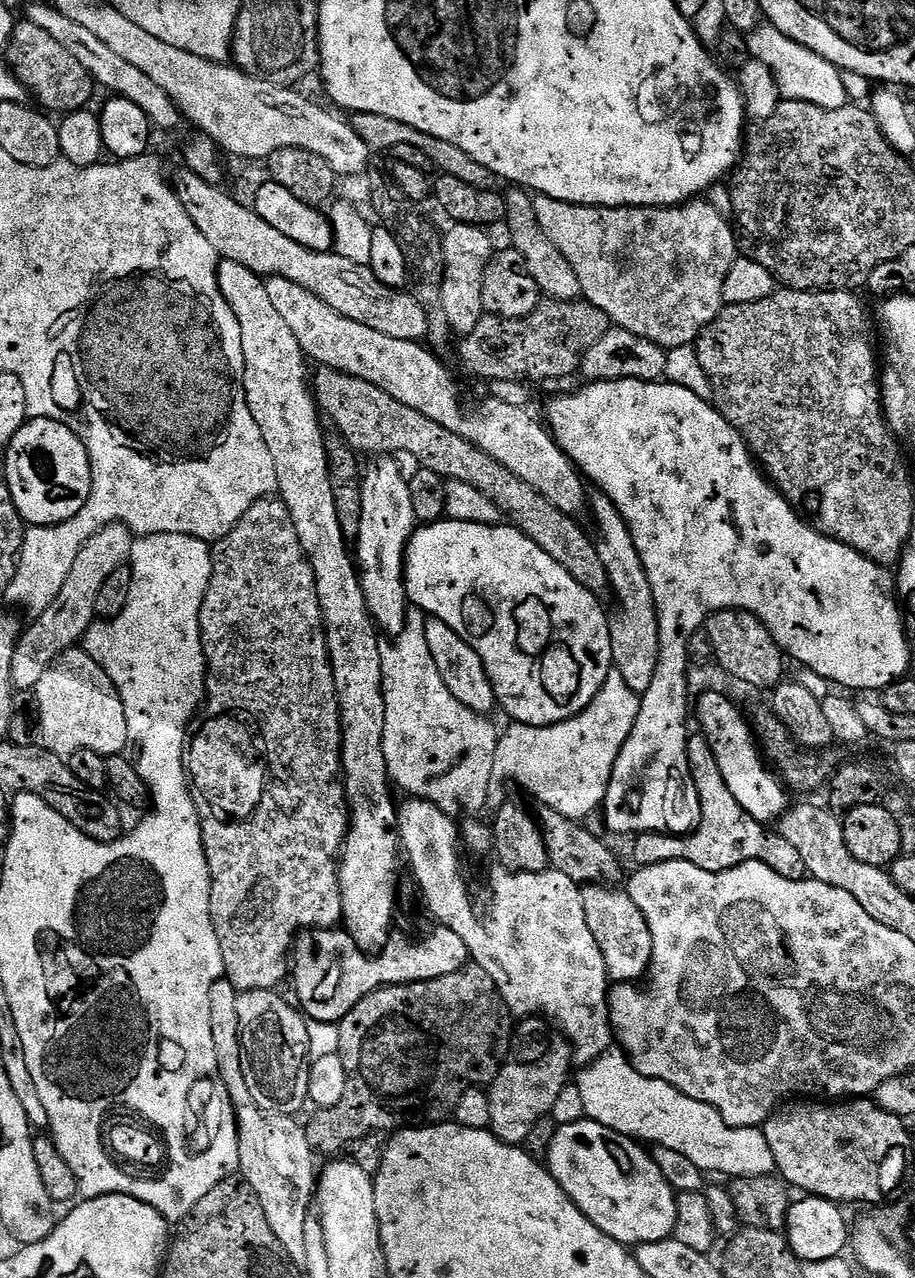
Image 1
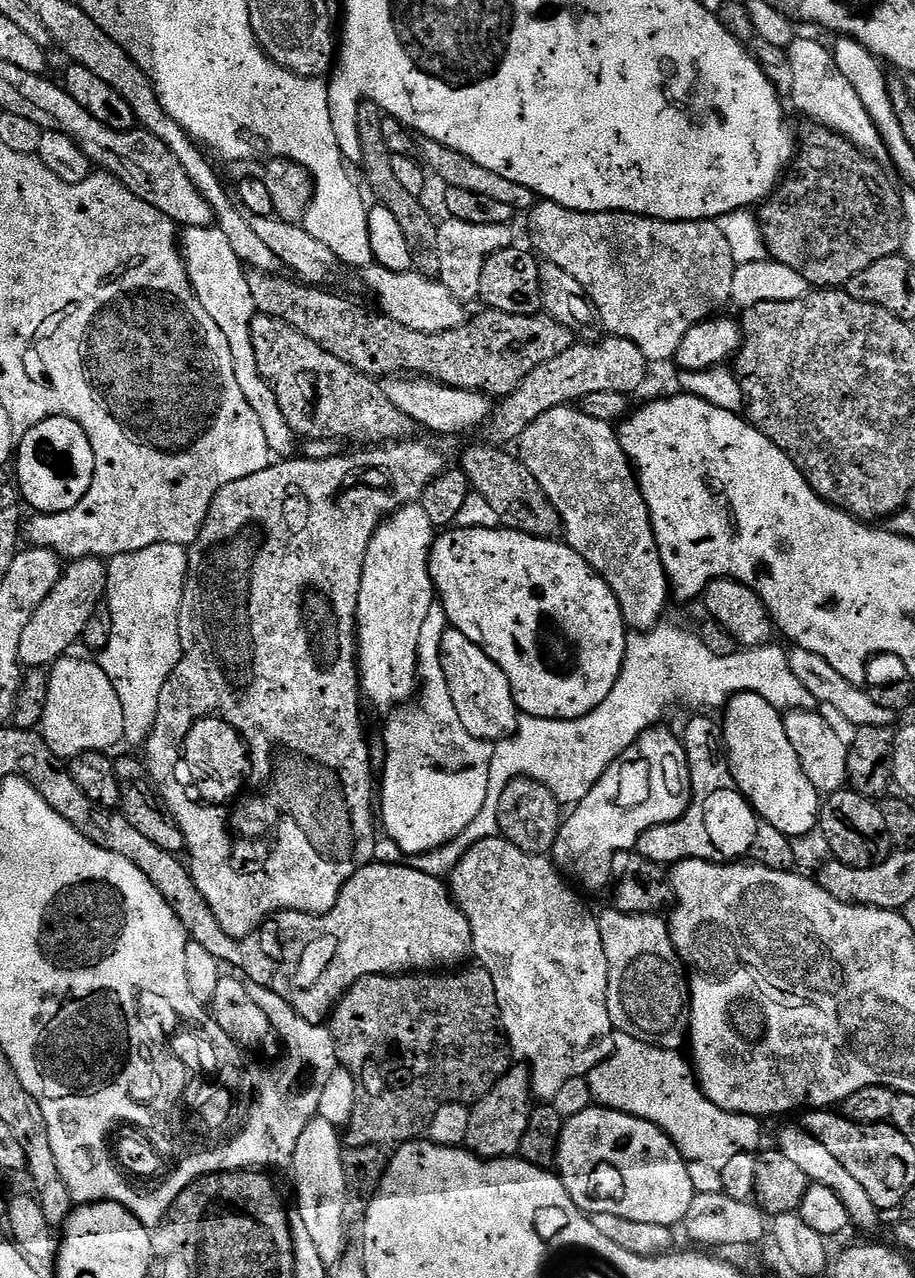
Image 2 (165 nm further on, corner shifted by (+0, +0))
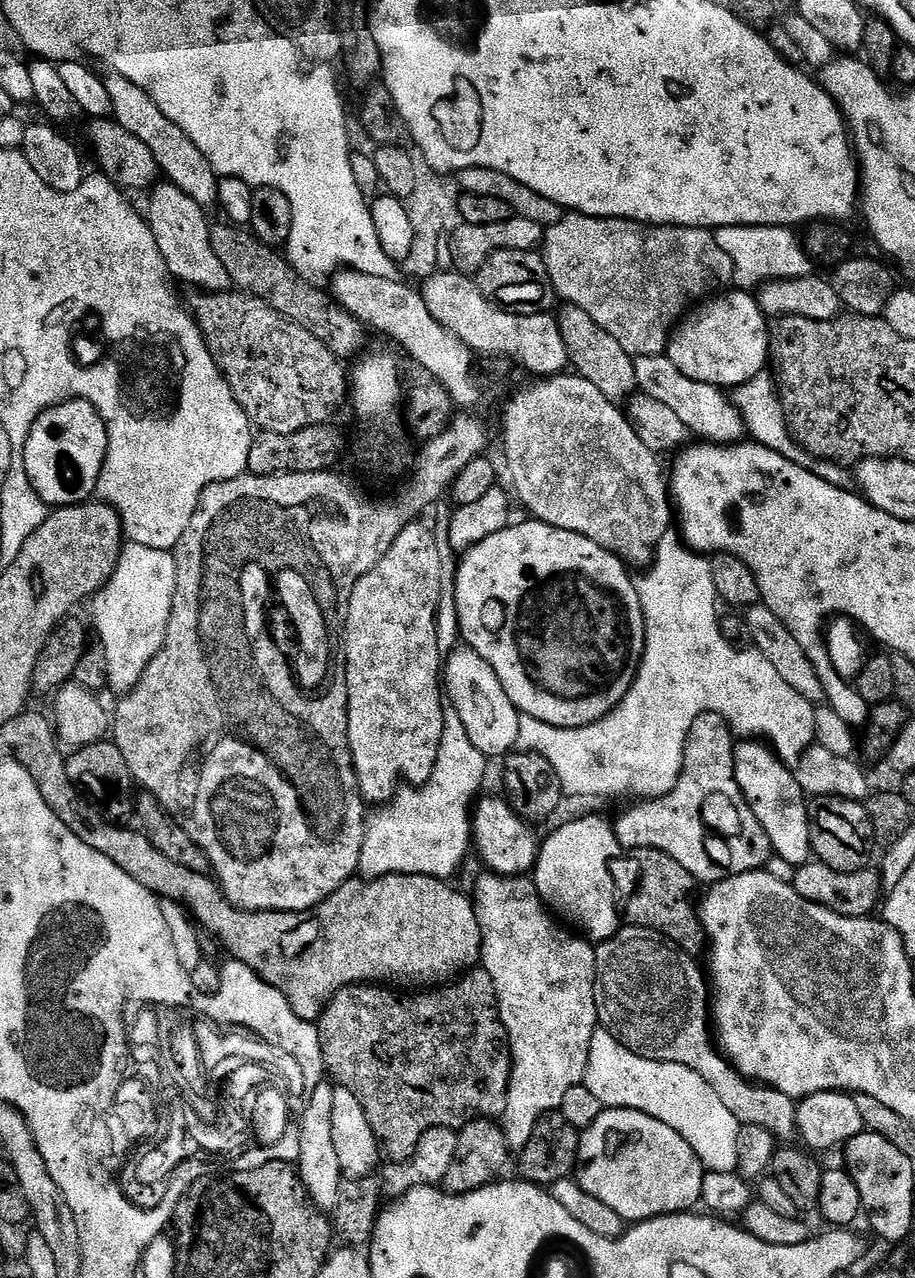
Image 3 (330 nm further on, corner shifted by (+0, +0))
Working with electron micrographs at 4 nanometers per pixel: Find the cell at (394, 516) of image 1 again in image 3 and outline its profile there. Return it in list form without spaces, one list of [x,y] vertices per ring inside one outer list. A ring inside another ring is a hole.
[[[424,522],[406,525],[402,534],[394,538],[394,546],[386,550],[386,558],[354,586],[342,633],[342,682],[348,691],[348,744],[352,748],[359,795],[364,795],[372,806],[387,804],[405,782],[412,786],[427,782],[438,762],[444,733],[446,700],[442,695],[442,650],[438,646],[436,611],[446,561],[435,534],[420,523]]]

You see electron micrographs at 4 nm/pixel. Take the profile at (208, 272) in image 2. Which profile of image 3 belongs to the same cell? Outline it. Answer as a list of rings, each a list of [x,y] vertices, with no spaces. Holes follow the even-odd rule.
[[[167,182],[157,183],[150,195],[152,201],[148,204],[146,219],[168,267],[169,277],[180,279],[184,284],[193,284],[200,292],[229,291],[233,282],[230,274],[226,274],[226,266],[218,262],[218,254],[214,254],[209,213],[205,208],[194,202],[190,194],[182,194],[178,186]]]

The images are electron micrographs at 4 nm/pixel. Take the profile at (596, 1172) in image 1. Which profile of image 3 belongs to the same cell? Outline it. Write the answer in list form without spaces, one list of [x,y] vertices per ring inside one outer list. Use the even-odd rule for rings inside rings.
[[[604,1108],[583,1129],[576,1162],[578,1167],[574,1176],[580,1181],[582,1190],[586,1190],[586,1194],[594,1194],[598,1202],[606,1202],[606,1206],[610,1206],[610,1210],[614,1210],[614,1214],[618,1214],[625,1222],[671,1216],[673,1212],[687,1212],[700,1204],[702,1178],[706,1171],[703,1162],[698,1154],[694,1154],[690,1142],[686,1142],[686,1138],[678,1134],[678,1130],[670,1130],[666,1122],[650,1118],[650,1114],[642,1114],[629,1108]]]

